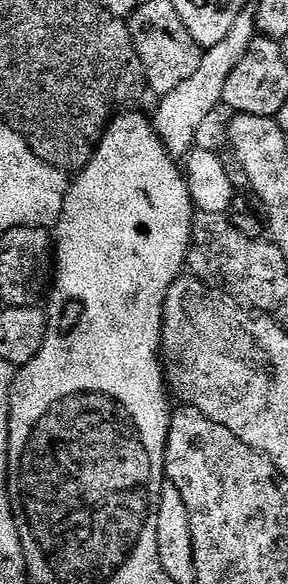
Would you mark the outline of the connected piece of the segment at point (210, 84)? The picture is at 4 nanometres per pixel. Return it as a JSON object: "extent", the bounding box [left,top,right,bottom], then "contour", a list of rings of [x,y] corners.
{"extent":[153,40,242,158],"contour":[[[227,40],[227,44],[223,44],[223,48],[215,52],[215,56],[211,56],[211,60],[203,60],[201,66],[197,66],[197,74],[193,74],[193,78],[181,82],[177,90],[166,93],[160,99],[163,101],[160,102],[155,116],[153,115],[153,123],[159,139],[163,141],[163,145],[167,147],[172,157],[179,158],[179,155],[182,157],[192,151],[191,143],[195,140],[195,131],[198,130],[199,123],[215,107],[220,107],[226,82],[240,59],[242,56],[239,52],[235,52],[235,40]]]}

